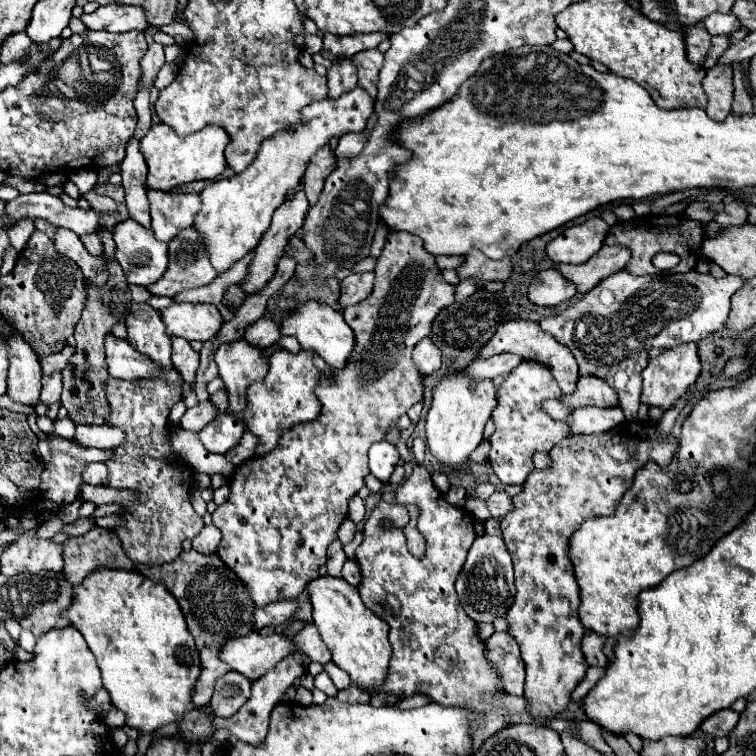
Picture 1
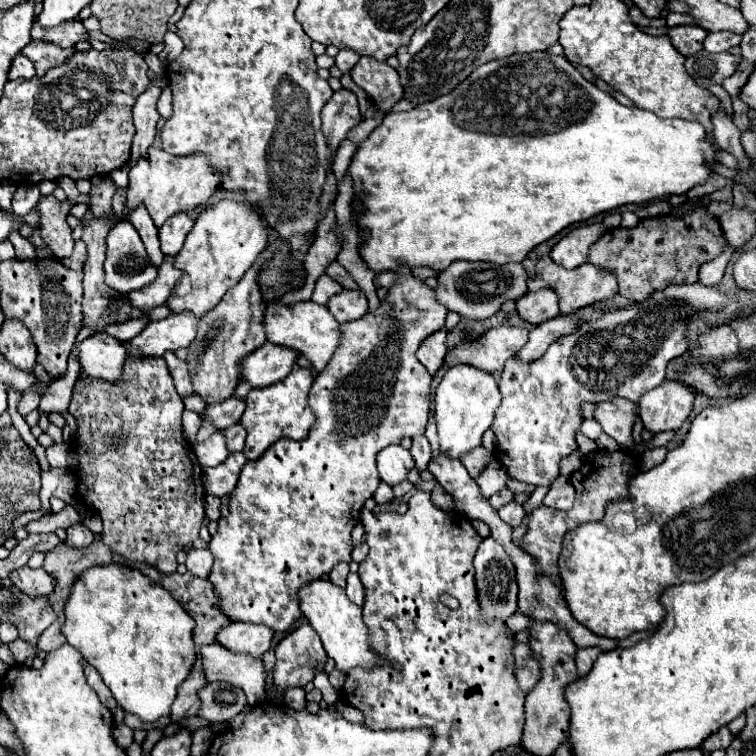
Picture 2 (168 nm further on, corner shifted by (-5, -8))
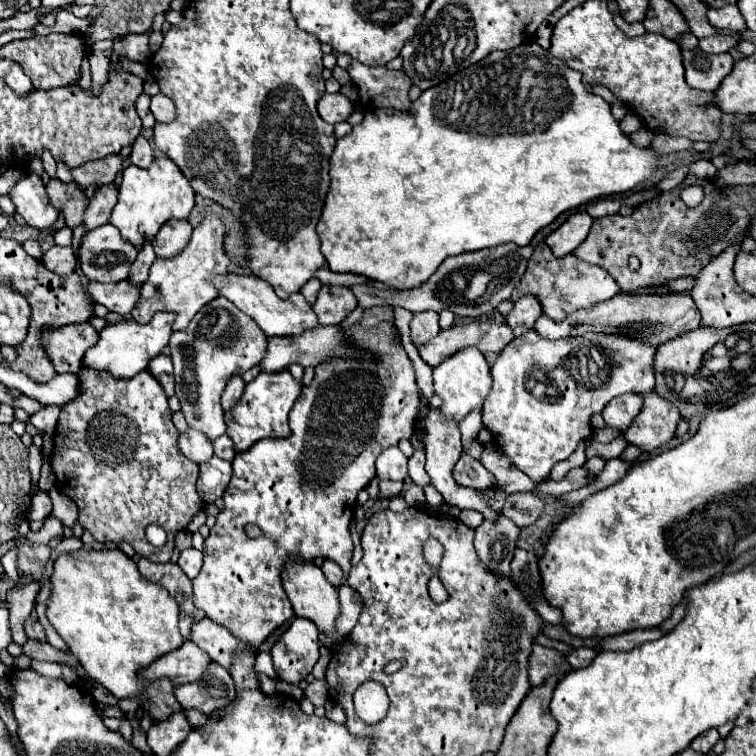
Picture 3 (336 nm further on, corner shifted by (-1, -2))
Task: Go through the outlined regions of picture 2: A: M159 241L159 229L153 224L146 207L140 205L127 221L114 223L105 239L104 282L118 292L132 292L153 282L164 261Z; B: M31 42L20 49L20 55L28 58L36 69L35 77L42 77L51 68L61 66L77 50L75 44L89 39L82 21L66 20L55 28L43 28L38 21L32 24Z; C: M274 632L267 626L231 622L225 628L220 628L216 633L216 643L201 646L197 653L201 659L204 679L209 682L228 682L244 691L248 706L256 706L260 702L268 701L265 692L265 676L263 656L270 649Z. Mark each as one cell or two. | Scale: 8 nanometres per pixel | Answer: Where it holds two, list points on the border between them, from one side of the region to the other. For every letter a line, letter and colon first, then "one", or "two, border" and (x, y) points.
A: two, border (127, 221), (137, 231), (149, 261), (157, 269)
B: two, border (31, 40), (48, 41), (61, 47), (73, 47)
C: two, border (216, 643), (230, 651), (245, 652), (261, 660)

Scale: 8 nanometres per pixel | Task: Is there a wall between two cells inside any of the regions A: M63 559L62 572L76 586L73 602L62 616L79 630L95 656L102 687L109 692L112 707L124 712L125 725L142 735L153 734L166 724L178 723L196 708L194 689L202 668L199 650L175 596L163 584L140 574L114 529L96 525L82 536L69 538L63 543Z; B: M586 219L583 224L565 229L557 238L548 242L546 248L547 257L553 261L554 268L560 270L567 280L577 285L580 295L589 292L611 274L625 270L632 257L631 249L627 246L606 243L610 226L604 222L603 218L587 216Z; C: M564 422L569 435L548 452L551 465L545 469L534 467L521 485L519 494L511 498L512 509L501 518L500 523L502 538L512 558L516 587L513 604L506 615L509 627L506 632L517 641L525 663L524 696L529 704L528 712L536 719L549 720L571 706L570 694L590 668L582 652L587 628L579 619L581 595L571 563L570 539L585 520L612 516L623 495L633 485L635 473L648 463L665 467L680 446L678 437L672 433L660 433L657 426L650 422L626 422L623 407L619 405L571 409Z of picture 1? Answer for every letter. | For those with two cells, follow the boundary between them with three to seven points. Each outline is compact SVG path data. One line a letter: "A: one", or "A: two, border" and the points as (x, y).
A: two, border (137, 571), (101, 568), (92, 571), (76, 585)
B: two, border (605, 242), (584, 263), (558, 263), (554, 265)
C: two, border (625, 422), (599, 433), (569, 434)

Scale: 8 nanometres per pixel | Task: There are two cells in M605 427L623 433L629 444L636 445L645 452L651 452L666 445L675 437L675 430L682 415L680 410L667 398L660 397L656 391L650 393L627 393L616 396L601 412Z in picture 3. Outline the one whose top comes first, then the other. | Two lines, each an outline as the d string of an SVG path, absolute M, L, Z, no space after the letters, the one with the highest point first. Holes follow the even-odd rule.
M656 391L644 393L640 413L623 435L629 444L649 453L675 437L680 419L680 410L670 400L660 397Z
M627 393L616 396L601 412L605 427L625 433L640 413L642 405L643 395Z

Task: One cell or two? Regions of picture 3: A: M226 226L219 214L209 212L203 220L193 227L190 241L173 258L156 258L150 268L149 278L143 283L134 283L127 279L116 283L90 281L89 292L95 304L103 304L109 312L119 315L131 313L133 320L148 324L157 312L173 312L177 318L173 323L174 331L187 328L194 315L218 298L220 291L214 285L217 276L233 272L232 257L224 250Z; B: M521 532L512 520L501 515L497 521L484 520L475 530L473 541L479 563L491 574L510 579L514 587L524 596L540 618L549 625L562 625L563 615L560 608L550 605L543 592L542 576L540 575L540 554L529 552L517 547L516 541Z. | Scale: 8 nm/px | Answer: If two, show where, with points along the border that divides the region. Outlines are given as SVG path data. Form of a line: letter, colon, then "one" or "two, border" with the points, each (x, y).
A: two, border (143, 283), (138, 298), (131, 313)
B: two, border (516, 546), (509, 564), (509, 578)

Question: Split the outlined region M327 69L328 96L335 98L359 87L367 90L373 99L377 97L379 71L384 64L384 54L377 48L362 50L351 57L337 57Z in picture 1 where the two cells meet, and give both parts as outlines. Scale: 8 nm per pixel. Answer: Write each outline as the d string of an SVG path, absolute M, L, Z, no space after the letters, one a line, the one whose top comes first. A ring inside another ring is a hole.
M377 48L362 50L352 54L351 61L357 68L359 87L367 90L371 97L376 99L379 71L384 64L384 54Z
M337 57L336 59L337 61L332 62L326 74L329 87L328 96L331 98L341 96L358 85L358 72L351 57Z

